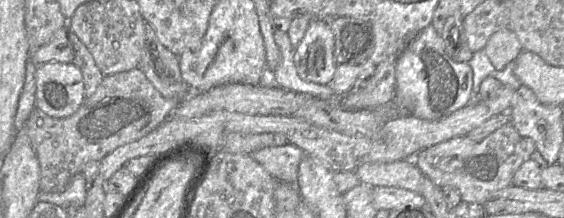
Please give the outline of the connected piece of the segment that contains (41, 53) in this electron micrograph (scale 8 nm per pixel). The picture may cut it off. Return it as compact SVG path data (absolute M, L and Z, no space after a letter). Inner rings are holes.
M67 27L58 29L47 44L30 53L29 60L35 65L48 62L73 63L74 51L68 39Z

